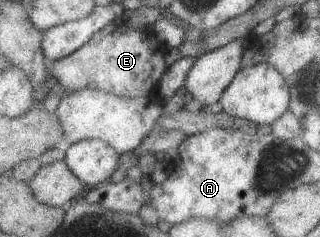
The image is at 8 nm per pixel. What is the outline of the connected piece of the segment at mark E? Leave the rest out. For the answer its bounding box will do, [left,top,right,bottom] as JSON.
[48,19,170,98]

